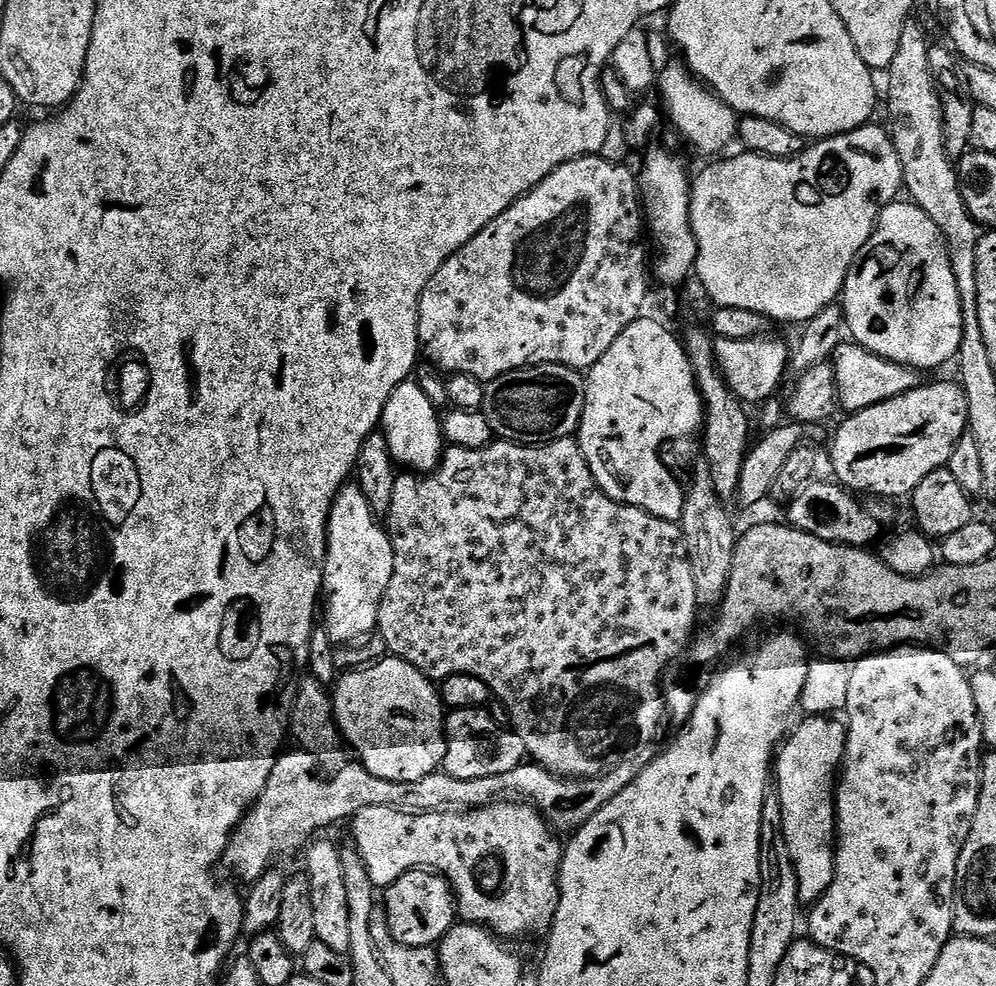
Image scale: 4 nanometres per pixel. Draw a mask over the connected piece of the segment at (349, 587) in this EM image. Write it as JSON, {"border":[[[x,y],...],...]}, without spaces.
{"border":[[[349,482],[344,485],[336,494],[336,501],[332,504],[332,509],[328,515],[328,551],[324,553],[324,586],[322,589],[322,628],[327,632],[329,639],[336,646],[348,644],[351,640],[360,640],[363,636],[368,636],[377,631],[376,623],[378,622],[378,610],[382,598],[386,594],[386,586],[390,586],[390,578],[394,574],[394,550],[392,549],[392,539],[388,536],[387,527],[378,521],[378,514],[372,509],[372,503],[366,498],[366,494],[361,490],[359,484]]]}

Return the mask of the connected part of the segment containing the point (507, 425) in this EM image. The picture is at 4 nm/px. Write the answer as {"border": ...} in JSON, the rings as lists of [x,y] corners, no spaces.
{"border":[[[532,364],[527,368],[515,368],[484,385],[483,414],[490,422],[493,437],[509,440],[515,444],[549,444],[577,435],[580,419],[584,413],[585,377],[577,369],[561,364]]]}

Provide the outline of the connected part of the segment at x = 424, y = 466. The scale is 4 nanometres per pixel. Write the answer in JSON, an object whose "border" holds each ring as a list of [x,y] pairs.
{"border":[[[415,379],[404,380],[393,390],[380,416],[380,424],[388,443],[388,452],[401,469],[412,474],[431,474],[440,467],[446,451],[442,420]]]}

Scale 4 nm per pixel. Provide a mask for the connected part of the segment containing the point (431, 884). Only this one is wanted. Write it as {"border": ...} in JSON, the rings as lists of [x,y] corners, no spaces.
{"border":[[[413,870],[387,885],[384,912],[391,939],[411,948],[439,945],[444,935],[454,927],[454,896],[443,875],[432,870]]]}

